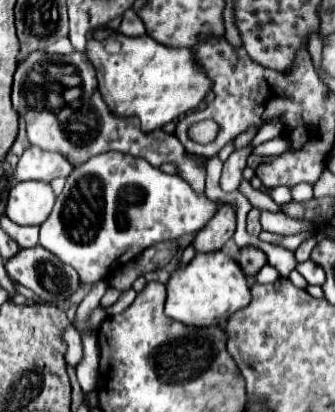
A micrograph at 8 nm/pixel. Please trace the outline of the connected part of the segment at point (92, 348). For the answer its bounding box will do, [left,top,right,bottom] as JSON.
[77,334,99,394]

